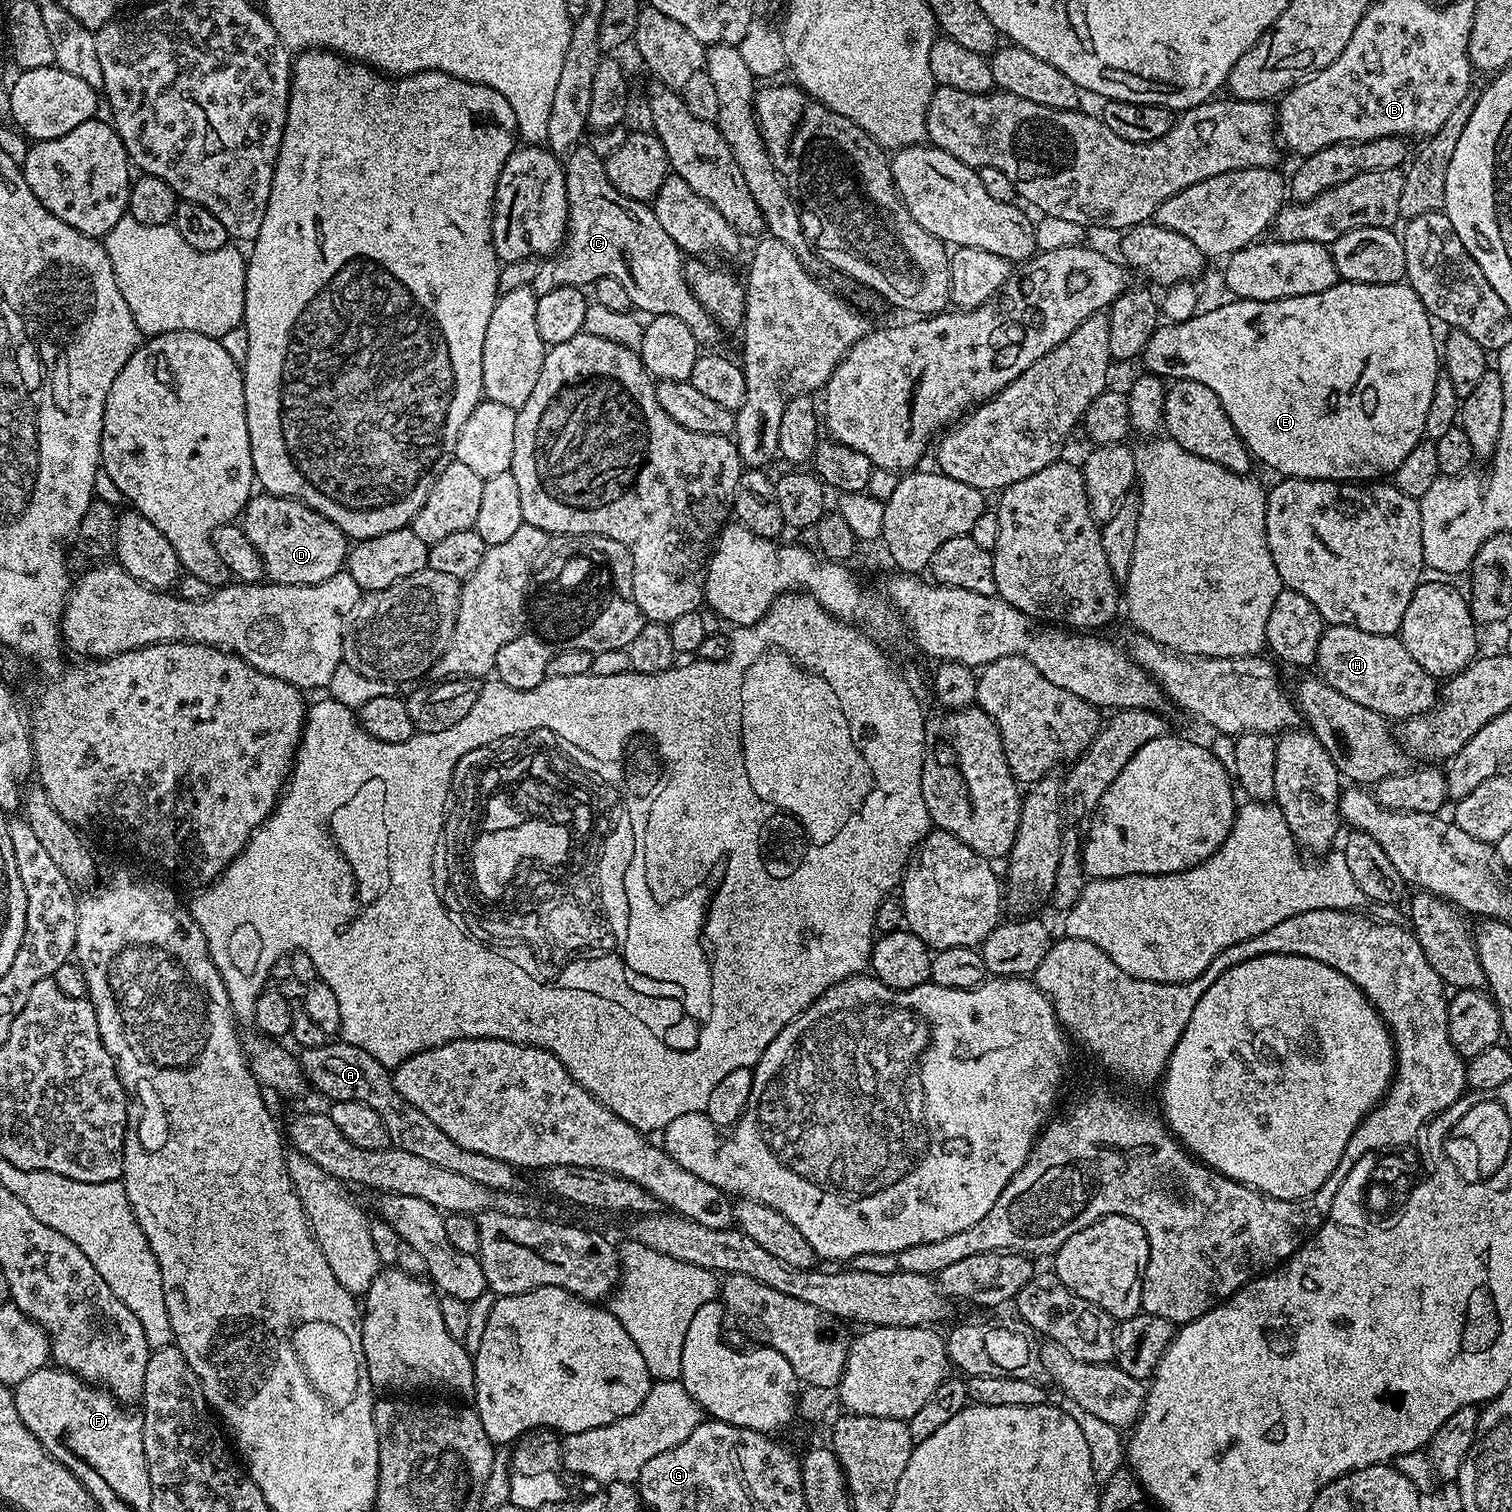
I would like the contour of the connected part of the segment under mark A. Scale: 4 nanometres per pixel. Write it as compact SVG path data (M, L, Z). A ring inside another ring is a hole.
M326 1042L322 1046L300 1048L298 1052L300 1068L304 1078L313 1089L317 1088L329 1101L353 1100L370 1106L370 1110L378 1113L382 1123L386 1125L386 1134L392 1139L391 1147L406 1150L406 1154L415 1154L418 1158L426 1158L426 1162L434 1162L434 1166L443 1166L445 1170L454 1170L454 1174L463 1174L474 1182L482 1182L482 1186L497 1190L508 1190L518 1176L517 1169L502 1162L498 1158L483 1156L477 1152L466 1150L454 1142L418 1106L406 1102L392 1081L392 1072L383 1066L366 1050L358 1050L358 1046L343 1042ZM336 1043L336 1044L332 1044Z

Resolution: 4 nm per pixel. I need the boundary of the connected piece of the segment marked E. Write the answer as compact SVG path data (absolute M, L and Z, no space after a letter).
M1338 282L1334 286L1330 286L1330 290L1322 290L1318 294L1302 294L1301 296L1291 296L1290 298L1282 298L1281 300L1238 300L1232 298L1229 301L1229 304L1220 304L1217 308L1210 309L1209 312L1204 312L1204 310L1197 311L1195 316L1190 317L1186 321L1161 323L1157 327L1156 333L1150 338L1150 342L1146 342L1146 350L1142 357L1142 363L1148 367L1145 369L1153 376L1167 378L1169 381L1193 380L1194 382L1202 382L1202 386L1210 386L1210 390L1214 390L1214 394L1218 394L1218 398L1222 402L1222 410L1226 410L1226 414L1230 418L1234 430L1244 439L1244 445L1248 447L1248 451L1252 453L1259 463L1261 460L1266 467L1273 468L1276 472L1281 472L1279 474L1281 477L1298 480L1376 482L1381 478L1388 478L1395 474L1398 466L1402 466L1406 454L1410 454L1410 450L1414 450L1414 446L1418 446L1420 441L1425 439L1426 414L1430 410L1430 398L1434 398L1434 386L1436 385L1438 375L1438 336L1436 340L1435 334L1432 333L1434 321L1429 316L1428 311L1422 306L1418 294L1414 294L1414 290L1410 285L1406 282L1399 284L1349 284L1347 282Z

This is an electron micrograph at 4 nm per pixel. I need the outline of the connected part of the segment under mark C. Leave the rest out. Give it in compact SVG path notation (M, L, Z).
M587 146L572 148L567 153L562 167L566 182L566 198L568 199L568 235L566 243L560 251L553 252L541 263L538 274L535 275L530 285L532 291L537 296L541 296L550 294L550 290L558 290L562 286L583 289L585 286L595 284L596 280L603 276L618 278L618 282L622 282L626 294L630 294L633 309L639 310L641 313L648 312L649 317L682 318L682 322L686 322L686 326L690 326L690 334L694 334L697 345L715 345L712 343L722 335L722 329L716 319L700 305L698 298L694 298L684 277L685 253L681 252L680 247L674 242L674 238L670 238L670 234L666 234L666 230L662 230L651 207L645 201L626 198L626 194L614 190L610 178L606 178L603 159L598 154L594 154L592 148Z

